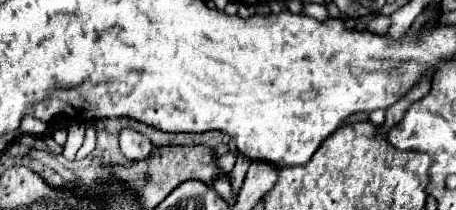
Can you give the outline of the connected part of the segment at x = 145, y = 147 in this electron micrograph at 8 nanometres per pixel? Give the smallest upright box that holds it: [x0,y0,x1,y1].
[119,129,155,161]

